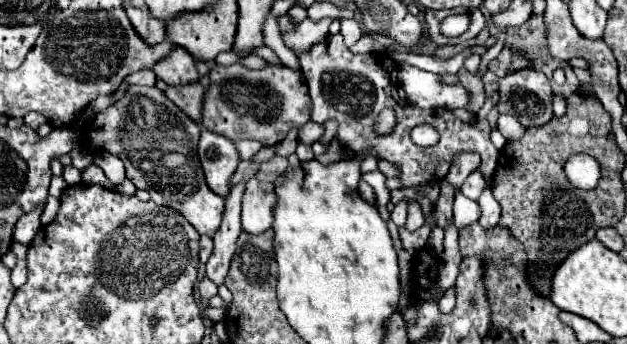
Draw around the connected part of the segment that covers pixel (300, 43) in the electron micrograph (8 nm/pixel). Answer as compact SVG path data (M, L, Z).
M287 16L279 18L279 28L281 28L281 38L285 42L287 48L291 48L293 52L305 52L311 46L315 46L317 42L325 40L329 34L329 24L333 20L321 20L321 22L313 22L313 20L305 20L305 26L295 26Z

